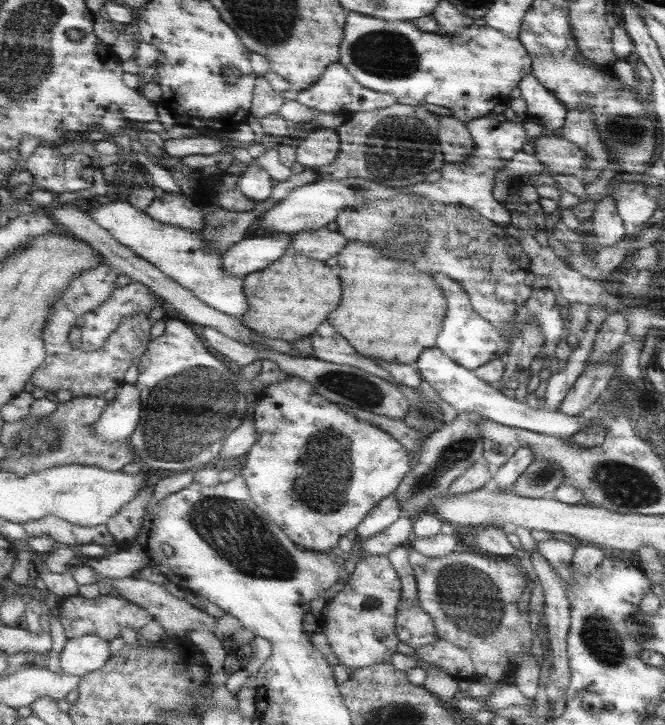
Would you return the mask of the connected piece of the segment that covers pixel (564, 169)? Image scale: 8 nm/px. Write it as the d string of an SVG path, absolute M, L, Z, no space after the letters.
M539 135L534 139L533 158L541 162L544 174L571 175L585 169L584 152L568 140L555 135Z

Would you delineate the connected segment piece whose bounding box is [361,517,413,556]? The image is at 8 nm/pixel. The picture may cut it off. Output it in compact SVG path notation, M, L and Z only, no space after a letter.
M397 517L381 532L361 539L361 545L367 554L386 556L392 548L409 545L412 539L412 526L409 517Z

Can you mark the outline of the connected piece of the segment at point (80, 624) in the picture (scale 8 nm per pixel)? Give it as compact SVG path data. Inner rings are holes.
M79 594L61 599L61 607L57 616L63 624L68 640L85 635L95 635L108 641L120 637L123 628L132 628L138 634L147 622L151 622L155 618L151 611L145 610L142 606L129 602L121 596L101 595L99 598L91 599L83 598Z

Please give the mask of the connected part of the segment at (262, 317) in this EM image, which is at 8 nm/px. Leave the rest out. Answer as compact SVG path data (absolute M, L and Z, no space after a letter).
M286 253L269 268L249 274L245 278L245 294L251 302L251 312L245 316L245 326L263 336L291 342L311 334L317 324L321 324L327 314L337 308L341 290L337 268L325 266L323 262L302 254Z

